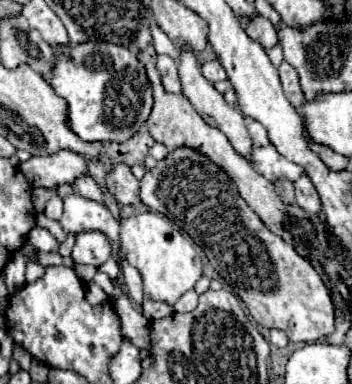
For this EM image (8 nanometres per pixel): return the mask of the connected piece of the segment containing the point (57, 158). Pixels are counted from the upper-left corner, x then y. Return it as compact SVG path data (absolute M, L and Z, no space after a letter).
M58 151L56 155L32 157L18 167L32 187L58 187L74 185L82 175L88 175L88 163L82 155L74 151Z

